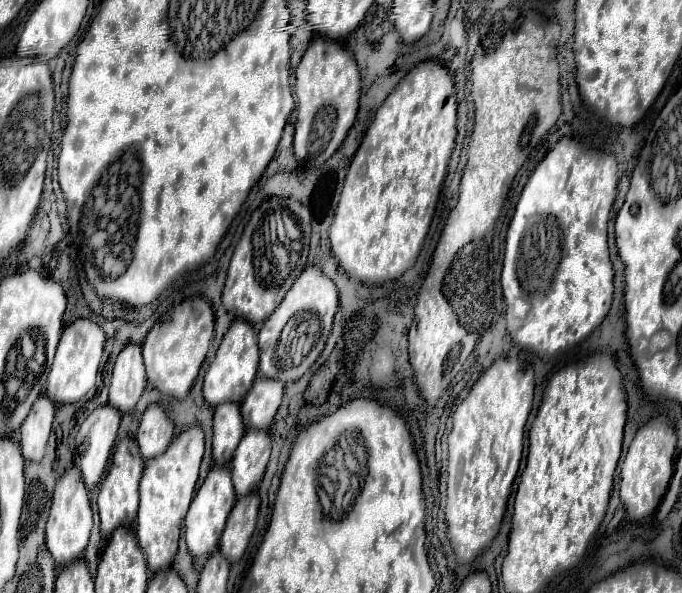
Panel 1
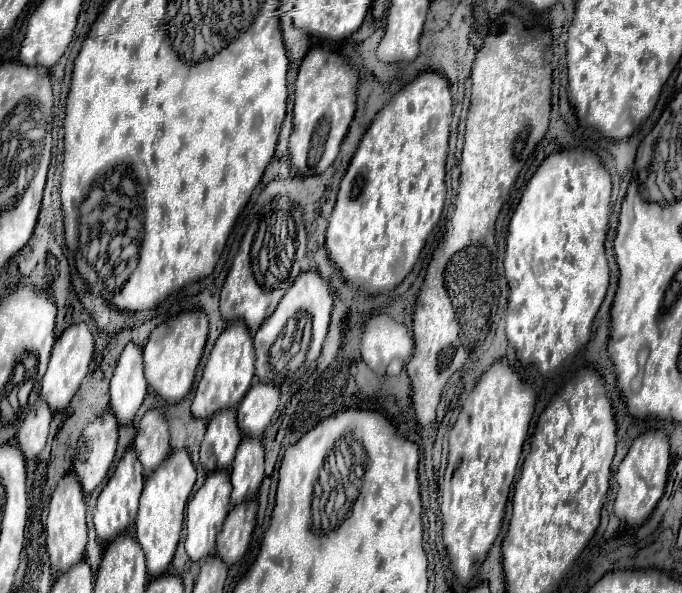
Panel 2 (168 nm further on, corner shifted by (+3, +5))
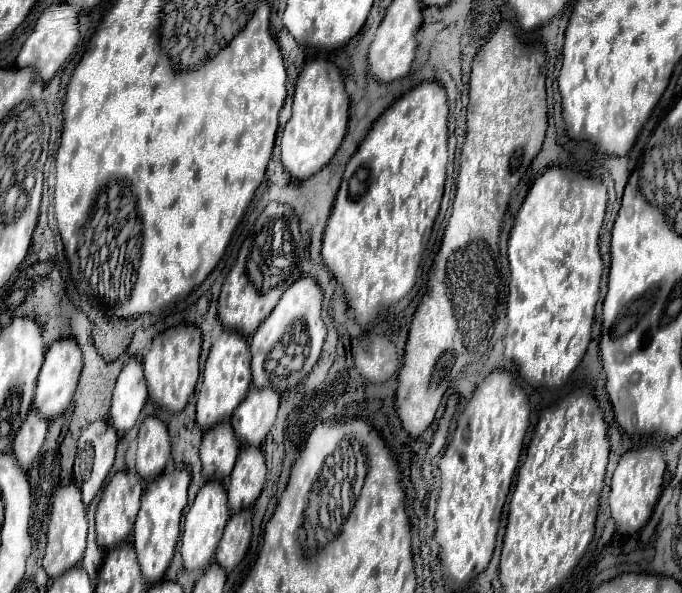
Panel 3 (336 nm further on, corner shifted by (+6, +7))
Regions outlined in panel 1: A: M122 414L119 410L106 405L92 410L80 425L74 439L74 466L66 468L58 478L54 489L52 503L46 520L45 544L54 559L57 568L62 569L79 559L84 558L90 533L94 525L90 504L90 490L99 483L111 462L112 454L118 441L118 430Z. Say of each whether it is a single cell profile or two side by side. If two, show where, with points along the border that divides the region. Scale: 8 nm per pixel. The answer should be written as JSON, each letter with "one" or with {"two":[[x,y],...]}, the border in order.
{"A":{"two":[[74,466],[79,470],[83,484],[89,490]]}}

